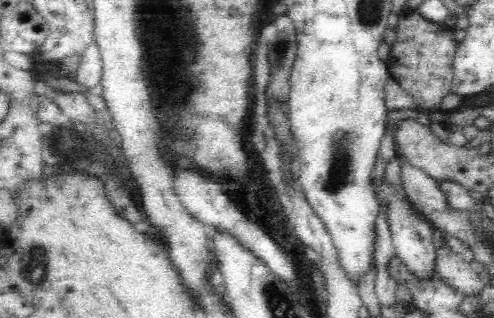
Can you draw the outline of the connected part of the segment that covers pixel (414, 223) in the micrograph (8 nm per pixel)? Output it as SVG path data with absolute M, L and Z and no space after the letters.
M386 180L381 185L376 185L378 191L378 201L380 204L387 202L387 221L389 222L390 231L392 232L392 245L395 248L395 254L417 279L431 279L436 273L436 260L438 252L435 248L436 230L419 213L414 209L414 205L407 199L401 202L393 190L389 188Z

